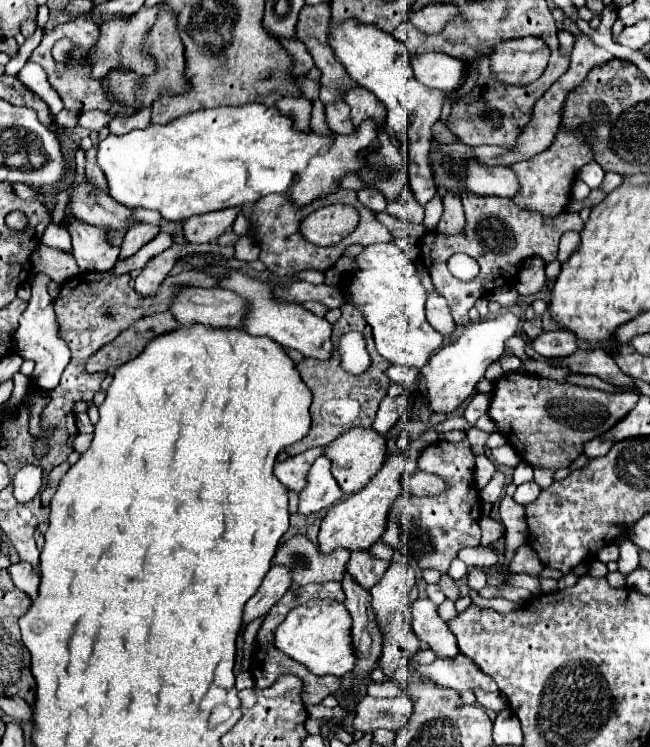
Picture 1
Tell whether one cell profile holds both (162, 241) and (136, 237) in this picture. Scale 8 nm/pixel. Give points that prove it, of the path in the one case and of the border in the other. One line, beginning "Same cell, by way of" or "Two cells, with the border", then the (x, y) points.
Two cells, with the border (119, 260), (131, 259), (148, 241), (154, 239), (160, 232)

